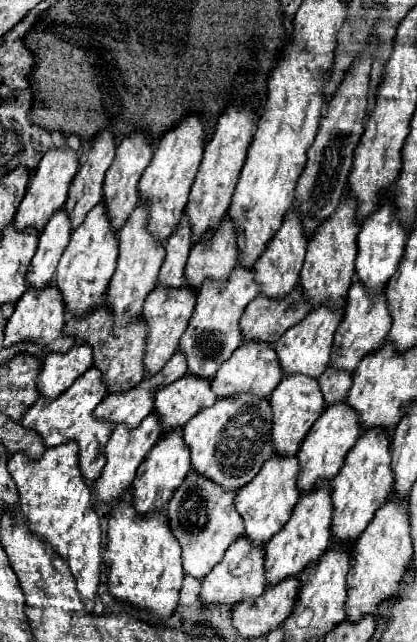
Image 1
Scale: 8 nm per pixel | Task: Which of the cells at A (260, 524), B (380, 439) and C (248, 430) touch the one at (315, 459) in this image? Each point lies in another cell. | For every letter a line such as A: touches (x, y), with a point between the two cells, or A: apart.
A: touches (298, 474)
B: touches (347, 453)
C: apart

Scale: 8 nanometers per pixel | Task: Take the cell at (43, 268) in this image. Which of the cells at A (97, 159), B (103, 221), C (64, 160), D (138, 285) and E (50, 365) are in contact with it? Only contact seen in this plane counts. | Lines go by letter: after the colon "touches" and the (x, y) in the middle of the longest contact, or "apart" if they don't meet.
A: touches (68, 216)
B: touches (62, 254)
C: touches (50, 217)
D: apart
E: apart

